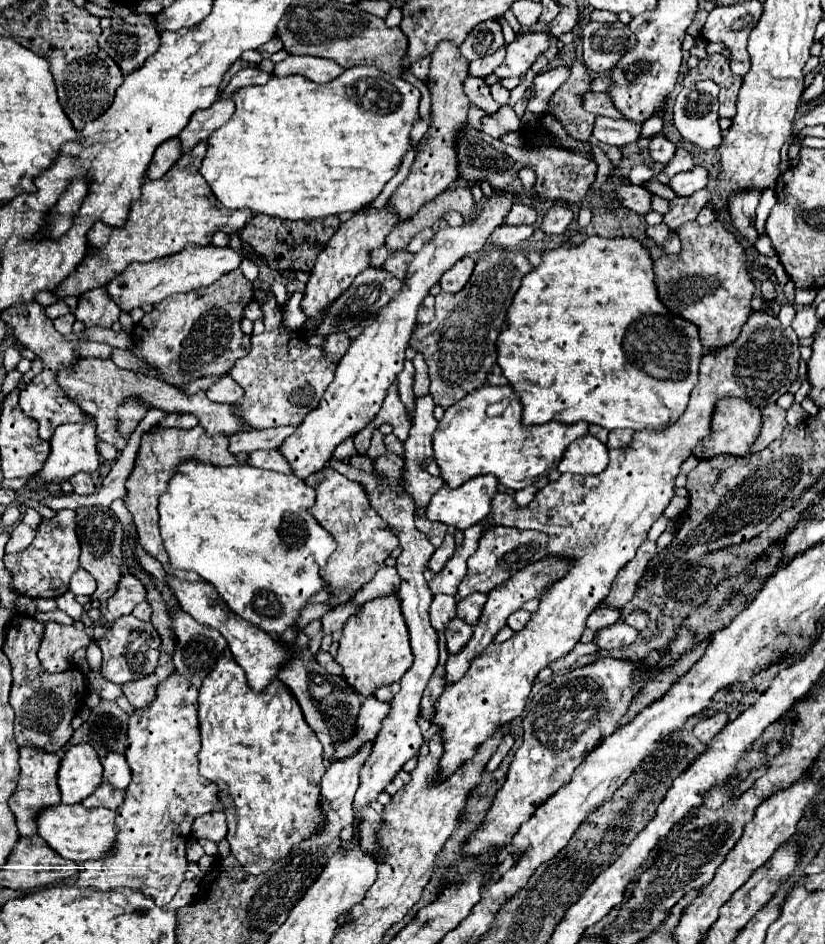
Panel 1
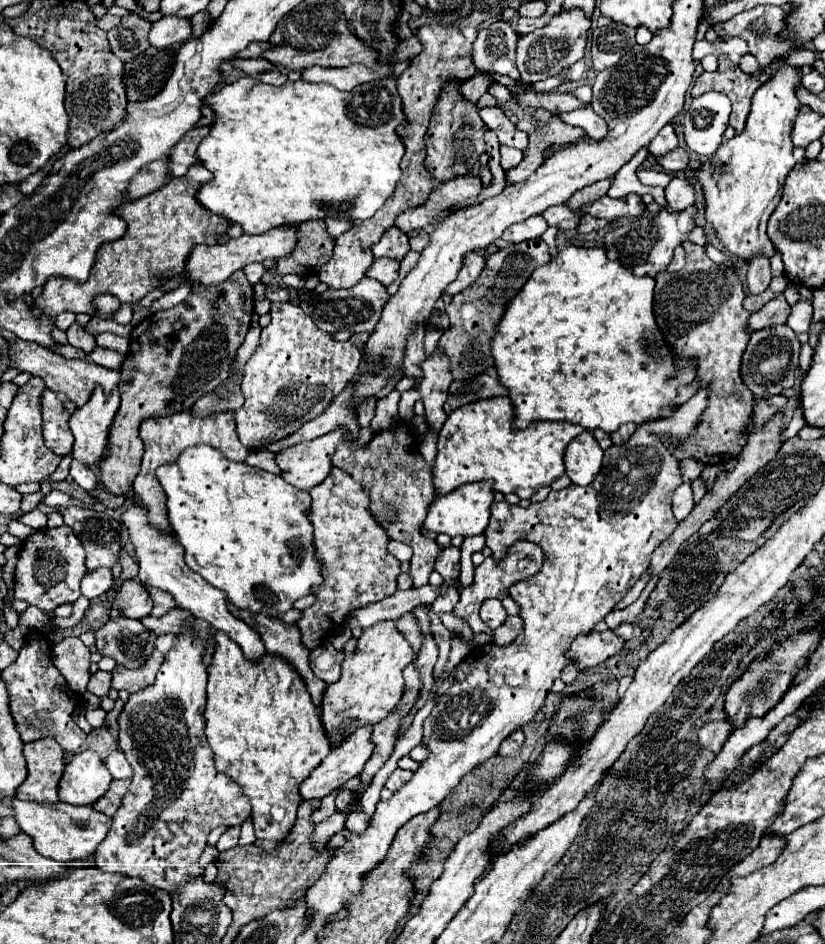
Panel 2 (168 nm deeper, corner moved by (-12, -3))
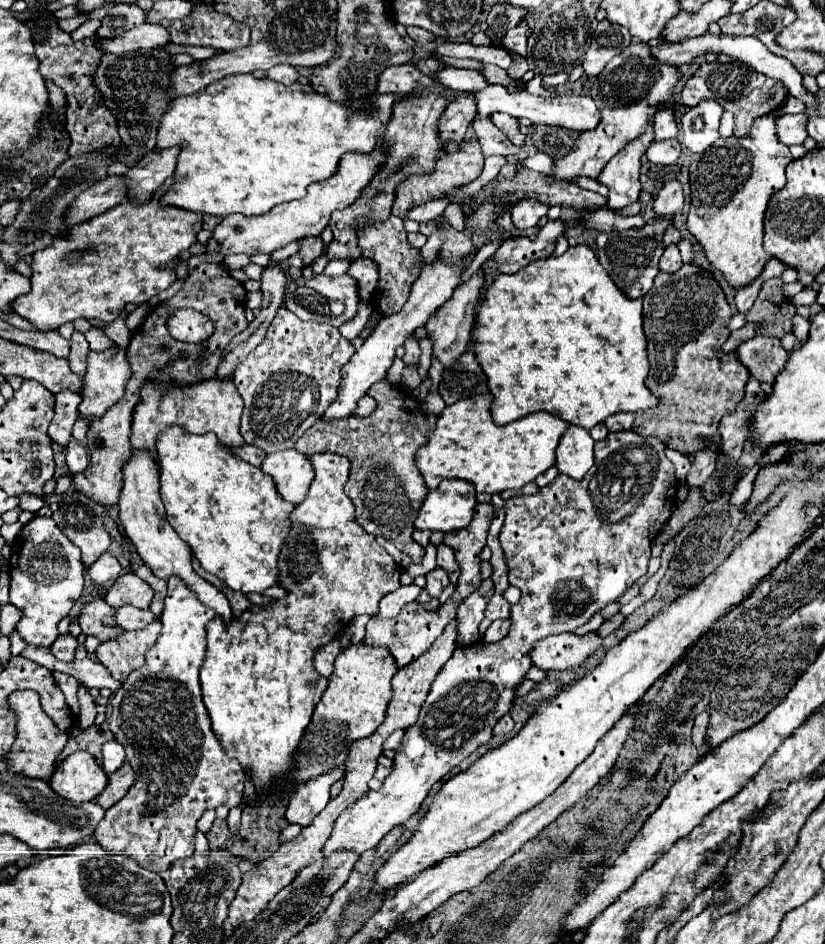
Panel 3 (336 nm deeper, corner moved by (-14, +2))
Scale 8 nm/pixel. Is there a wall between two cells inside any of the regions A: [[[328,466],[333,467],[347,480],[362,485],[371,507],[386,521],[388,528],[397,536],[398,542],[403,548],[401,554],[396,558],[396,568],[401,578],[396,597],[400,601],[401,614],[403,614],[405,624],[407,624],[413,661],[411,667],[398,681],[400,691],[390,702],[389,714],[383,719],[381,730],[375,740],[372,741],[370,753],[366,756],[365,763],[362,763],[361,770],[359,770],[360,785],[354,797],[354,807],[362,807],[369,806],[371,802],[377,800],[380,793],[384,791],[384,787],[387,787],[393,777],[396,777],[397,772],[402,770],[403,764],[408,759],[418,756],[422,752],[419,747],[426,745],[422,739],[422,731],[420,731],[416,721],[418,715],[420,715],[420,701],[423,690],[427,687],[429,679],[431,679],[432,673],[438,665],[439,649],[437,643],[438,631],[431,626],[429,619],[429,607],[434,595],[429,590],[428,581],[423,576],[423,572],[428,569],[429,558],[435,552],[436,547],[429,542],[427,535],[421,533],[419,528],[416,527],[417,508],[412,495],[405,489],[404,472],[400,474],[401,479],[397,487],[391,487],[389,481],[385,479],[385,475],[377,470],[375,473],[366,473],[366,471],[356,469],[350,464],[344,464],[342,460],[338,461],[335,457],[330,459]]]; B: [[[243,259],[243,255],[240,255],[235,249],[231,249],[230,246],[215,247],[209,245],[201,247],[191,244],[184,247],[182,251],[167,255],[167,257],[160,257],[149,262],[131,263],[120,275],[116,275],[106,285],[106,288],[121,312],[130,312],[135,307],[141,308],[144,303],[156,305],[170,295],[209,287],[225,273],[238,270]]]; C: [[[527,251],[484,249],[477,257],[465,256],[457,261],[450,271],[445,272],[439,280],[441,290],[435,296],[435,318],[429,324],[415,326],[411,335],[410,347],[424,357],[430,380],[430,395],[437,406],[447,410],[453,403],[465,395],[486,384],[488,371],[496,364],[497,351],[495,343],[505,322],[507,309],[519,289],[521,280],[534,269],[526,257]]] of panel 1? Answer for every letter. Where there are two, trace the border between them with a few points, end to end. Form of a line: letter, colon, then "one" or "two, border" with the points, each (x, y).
A: one
B: one
C: two, border (475, 257), (472, 273), (466, 283), (456, 292), (445, 292), (442, 290)

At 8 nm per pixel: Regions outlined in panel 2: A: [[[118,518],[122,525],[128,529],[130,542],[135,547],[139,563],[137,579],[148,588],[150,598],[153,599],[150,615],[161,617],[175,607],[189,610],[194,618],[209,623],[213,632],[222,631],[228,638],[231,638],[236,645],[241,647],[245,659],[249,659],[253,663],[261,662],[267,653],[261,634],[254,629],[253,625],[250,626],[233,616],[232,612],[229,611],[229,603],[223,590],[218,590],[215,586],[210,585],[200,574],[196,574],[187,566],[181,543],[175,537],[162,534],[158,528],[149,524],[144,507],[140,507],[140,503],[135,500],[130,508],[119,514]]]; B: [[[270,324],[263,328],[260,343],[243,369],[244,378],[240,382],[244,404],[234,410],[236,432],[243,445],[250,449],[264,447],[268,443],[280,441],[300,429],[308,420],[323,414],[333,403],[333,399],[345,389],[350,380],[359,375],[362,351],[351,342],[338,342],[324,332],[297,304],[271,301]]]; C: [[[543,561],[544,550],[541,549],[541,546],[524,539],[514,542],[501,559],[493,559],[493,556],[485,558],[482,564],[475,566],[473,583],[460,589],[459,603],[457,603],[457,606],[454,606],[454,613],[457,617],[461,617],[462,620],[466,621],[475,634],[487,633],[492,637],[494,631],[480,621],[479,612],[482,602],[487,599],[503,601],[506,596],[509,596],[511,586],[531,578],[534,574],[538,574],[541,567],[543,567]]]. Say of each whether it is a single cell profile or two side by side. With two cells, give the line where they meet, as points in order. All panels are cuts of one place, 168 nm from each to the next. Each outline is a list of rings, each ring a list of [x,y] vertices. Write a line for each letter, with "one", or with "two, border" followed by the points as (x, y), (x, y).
A: two, border (148, 588), (153, 586), (166, 591), (172, 597), (176, 606)
B: one
C: one

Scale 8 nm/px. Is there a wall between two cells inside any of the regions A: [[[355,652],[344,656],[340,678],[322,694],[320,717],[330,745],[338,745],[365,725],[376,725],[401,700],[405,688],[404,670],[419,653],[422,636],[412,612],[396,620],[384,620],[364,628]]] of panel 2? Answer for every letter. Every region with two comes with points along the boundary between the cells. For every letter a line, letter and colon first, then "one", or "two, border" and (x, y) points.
A: two, border (396, 621), (396, 627), (416, 653)

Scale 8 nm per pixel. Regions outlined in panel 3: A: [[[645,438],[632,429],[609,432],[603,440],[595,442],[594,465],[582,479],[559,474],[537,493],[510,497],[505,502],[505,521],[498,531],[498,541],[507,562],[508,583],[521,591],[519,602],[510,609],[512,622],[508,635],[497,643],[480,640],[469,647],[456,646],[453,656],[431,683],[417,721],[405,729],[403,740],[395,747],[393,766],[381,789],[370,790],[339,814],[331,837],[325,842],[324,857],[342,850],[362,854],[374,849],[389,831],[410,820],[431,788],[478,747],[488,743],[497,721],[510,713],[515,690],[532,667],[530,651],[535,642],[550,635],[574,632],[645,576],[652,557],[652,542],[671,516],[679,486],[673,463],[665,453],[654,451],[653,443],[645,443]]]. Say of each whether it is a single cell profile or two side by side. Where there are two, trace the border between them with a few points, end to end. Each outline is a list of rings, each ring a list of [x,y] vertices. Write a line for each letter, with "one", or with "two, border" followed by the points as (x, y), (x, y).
A: one

